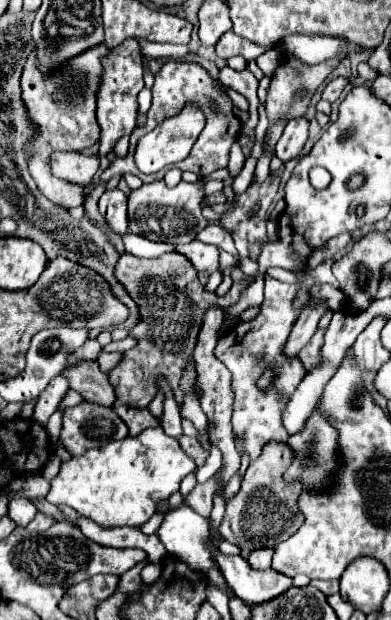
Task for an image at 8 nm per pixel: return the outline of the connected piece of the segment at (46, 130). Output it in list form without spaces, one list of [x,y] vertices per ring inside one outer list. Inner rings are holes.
[[[99,44],[99,46],[91,46],[91,50],[71,58],[71,62],[67,62],[67,66],[63,66],[63,70],[53,70],[51,74],[43,74],[35,62],[35,50],[29,54],[27,62],[25,62],[25,68],[23,68],[23,76],[21,76],[21,88],[23,88],[23,102],[29,110],[29,116],[31,120],[39,126],[39,136],[31,142],[29,150],[31,150],[31,158],[29,158],[29,174],[31,178],[35,180],[39,192],[49,198],[53,204],[61,204],[61,206],[81,206],[83,204],[83,186],[77,186],[77,184],[69,184],[69,182],[63,182],[55,176],[51,176],[49,172],[49,154],[55,152],[55,150],[63,150],[63,152],[81,152],[89,146],[93,146],[97,140],[99,140],[99,124],[97,124],[97,118],[95,118],[95,106],[97,106],[97,92],[99,92],[99,80],[103,76],[103,66],[101,66],[101,58],[103,54],[107,54],[107,48],[105,44]]]

